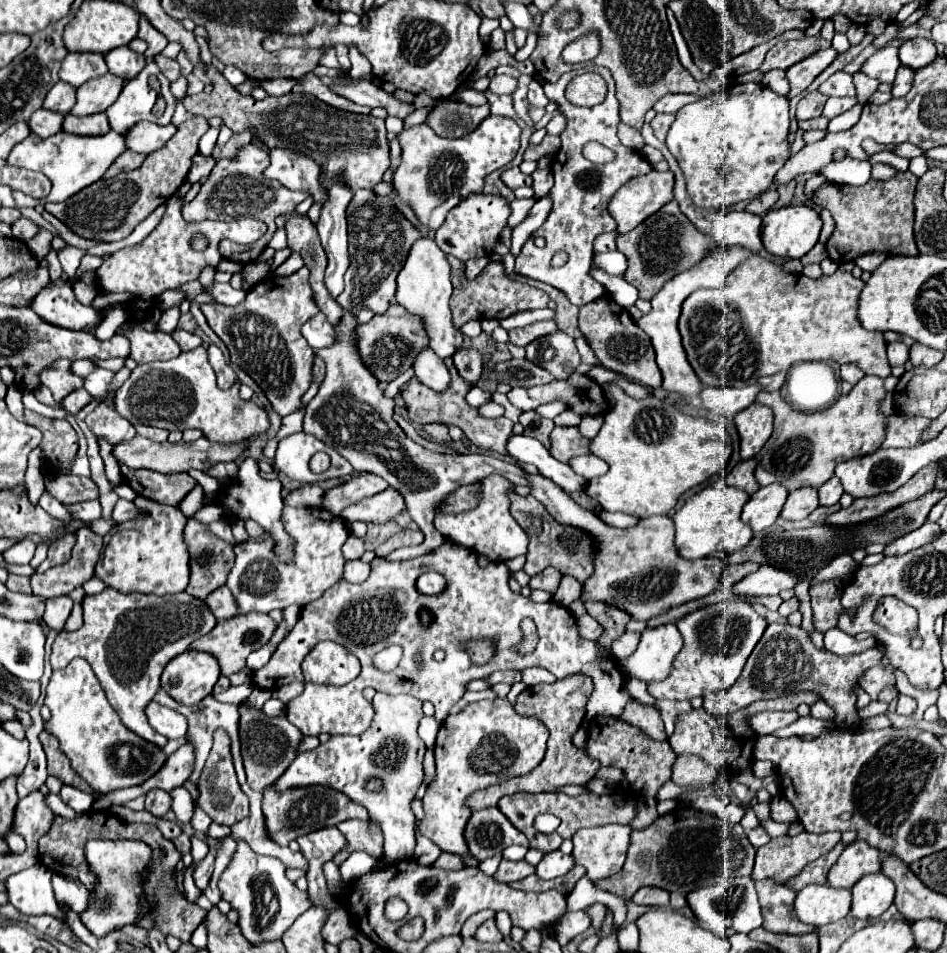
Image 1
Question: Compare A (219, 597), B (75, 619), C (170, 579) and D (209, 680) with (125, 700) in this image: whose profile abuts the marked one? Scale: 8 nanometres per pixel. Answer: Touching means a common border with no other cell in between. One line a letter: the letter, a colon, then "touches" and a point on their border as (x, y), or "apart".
A: touches (210, 610)
B: touches (82, 621)
C: touches (143, 593)
D: touches (167, 663)

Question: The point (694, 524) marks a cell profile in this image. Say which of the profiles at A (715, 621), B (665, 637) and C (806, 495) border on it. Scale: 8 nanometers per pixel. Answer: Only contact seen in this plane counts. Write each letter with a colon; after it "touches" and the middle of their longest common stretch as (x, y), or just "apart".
A: apart
B: apart
C: apart

